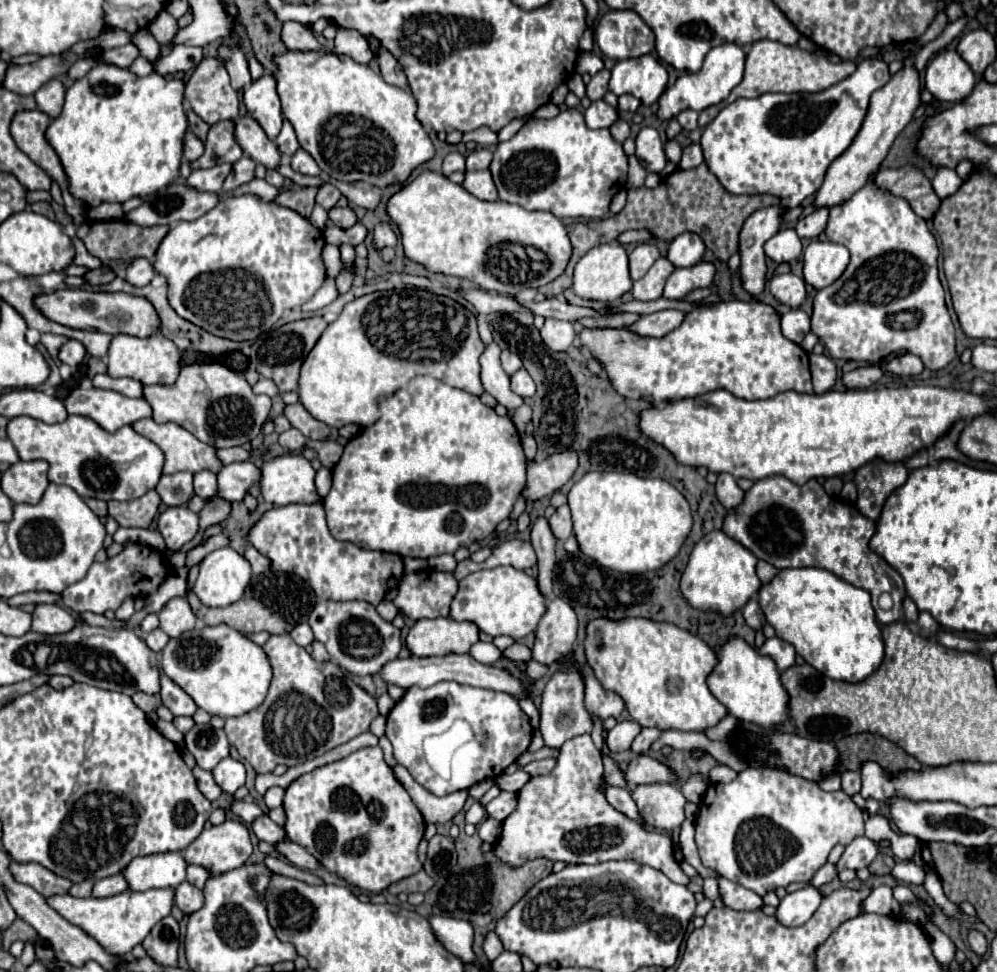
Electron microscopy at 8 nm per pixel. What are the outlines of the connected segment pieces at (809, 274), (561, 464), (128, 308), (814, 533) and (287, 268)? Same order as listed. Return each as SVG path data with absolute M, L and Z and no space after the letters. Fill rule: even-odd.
M830 240L810 242L804 250L804 280L816 290L836 282L850 262L850 254L842 244Z
M564 450L548 456L544 462L528 464L528 480L522 492L524 498L538 500L558 492L578 470L578 454Z
M66 288L40 296L40 300L36 300L36 306L50 320L56 320L58 324L78 330L98 330L98 332L108 332L112 336L130 334L138 338L148 338L160 330L160 316L154 304L142 296L134 296L126 292L86 292L86 290Z
M784 476L758 480L746 492L744 504L728 512L722 530L746 546L756 558L762 558L776 568L816 566L854 584L856 588L868 590L872 594L878 624L892 624L904 618L904 580L870 548L870 540L876 534L876 522L862 516L854 506L832 500L816 480L808 480L802 486ZM882 592L890 592L894 598L890 612L878 610L878 596Z
M256 196L220 198L220 202L192 222L178 222L156 250L154 270L168 280L170 306L192 324L228 340L254 340L272 328L284 310L310 300L326 278L320 258L324 236L306 218L278 204L264 204Z

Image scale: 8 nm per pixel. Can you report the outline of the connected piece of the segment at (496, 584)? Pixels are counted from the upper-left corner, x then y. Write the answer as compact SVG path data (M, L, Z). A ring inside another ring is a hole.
M498 566L492 570L480 570L466 576L460 582L460 590L450 606L450 618L456 622L474 622L482 632L490 636L512 636L514 640L534 632L542 614L546 612L546 600L540 594L536 580L512 566Z

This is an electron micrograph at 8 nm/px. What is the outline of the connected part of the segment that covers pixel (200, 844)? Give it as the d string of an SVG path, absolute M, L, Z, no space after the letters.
M226 820L220 826L206 828L182 856L186 864L206 868L210 874L222 874L238 868L252 854L250 832L238 820Z

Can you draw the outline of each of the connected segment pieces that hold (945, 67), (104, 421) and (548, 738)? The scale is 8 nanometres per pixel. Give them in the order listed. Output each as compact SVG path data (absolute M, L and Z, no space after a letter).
M944 50L926 66L926 88L942 102L964 100L976 84L972 68L956 50Z
M76 388L64 400L64 406L68 414L88 416L108 432L152 416L152 408L144 398L128 398L100 388Z
M568 670L568 672L558 672L550 678L550 682L546 684L546 690L542 694L542 722L540 722L540 732L544 736L546 746L562 746L566 742L566 738L574 738L580 734L592 734L594 722L590 718L590 714L586 712L584 704L584 682L582 676L576 670Z

